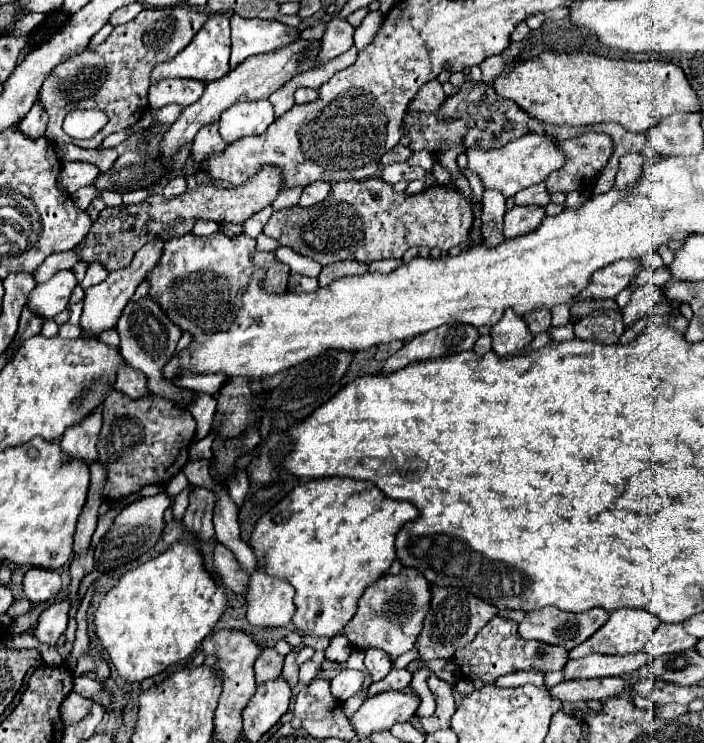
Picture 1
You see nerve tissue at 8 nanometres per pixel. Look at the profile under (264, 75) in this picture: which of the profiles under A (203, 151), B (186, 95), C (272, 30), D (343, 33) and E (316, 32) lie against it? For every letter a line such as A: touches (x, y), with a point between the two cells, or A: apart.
A: touches (201, 127)
B: touches (198, 98)
C: touches (264, 53)
D: touches (318, 54)
E: touches (307, 39)

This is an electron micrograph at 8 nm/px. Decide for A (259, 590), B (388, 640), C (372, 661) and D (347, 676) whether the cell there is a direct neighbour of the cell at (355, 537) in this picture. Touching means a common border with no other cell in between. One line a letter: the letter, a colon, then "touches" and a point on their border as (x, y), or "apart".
A: touches (286, 581)
B: touches (358, 601)
C: apart
D: apart

